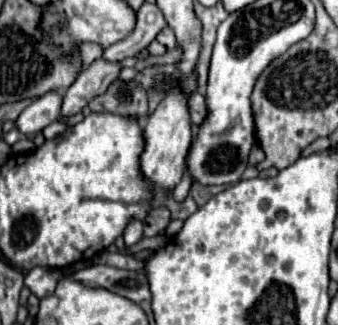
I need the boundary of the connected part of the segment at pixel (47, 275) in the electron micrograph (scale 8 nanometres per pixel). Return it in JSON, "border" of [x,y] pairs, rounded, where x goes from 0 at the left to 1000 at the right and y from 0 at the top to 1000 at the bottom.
{"border":[[[107,818],[107,825],[95,825],[95,831],[77,837],[71,874],[95,892],[95,905],[107,905],[112,917],[130,917],[136,905],[160,898],[160,880],[172,874],[178,855],[183,855],[183,837]]]}

